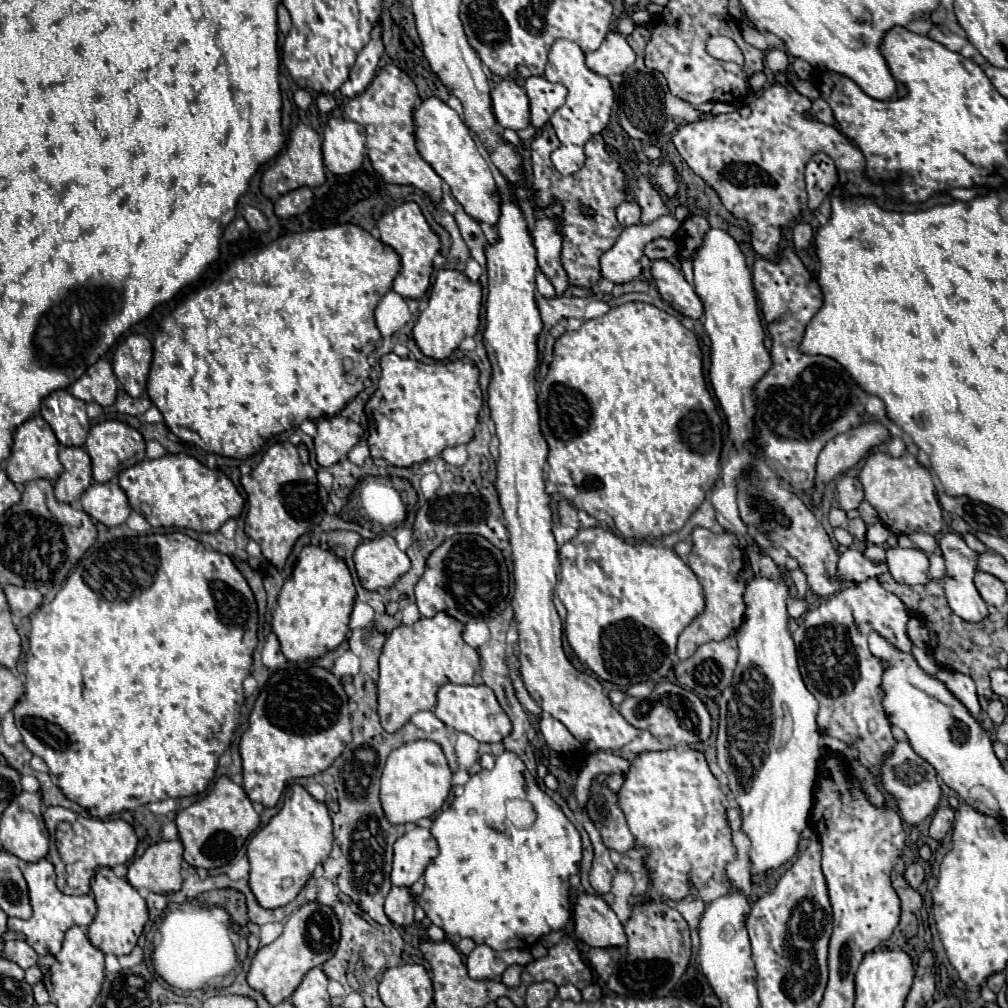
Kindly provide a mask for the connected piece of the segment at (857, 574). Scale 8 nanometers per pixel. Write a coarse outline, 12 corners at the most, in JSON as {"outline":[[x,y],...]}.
{"outline":[[849,548],[839,556],[839,578],[863,582],[887,572]]}

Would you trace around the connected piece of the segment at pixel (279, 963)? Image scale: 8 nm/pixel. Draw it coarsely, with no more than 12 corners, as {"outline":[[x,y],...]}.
{"outline":[[309,902],[253,956],[247,982],[271,1006],[339,942],[329,906]]}

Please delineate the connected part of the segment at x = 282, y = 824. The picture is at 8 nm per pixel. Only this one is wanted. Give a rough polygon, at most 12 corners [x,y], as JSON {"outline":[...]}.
{"outline":[[291,784],[247,846],[263,908],[295,900],[333,844],[325,804]]}

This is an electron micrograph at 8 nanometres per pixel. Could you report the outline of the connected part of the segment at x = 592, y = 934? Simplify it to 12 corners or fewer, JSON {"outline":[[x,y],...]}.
{"outline":[[579,894],[575,934],[593,948],[627,946],[601,896]]}

